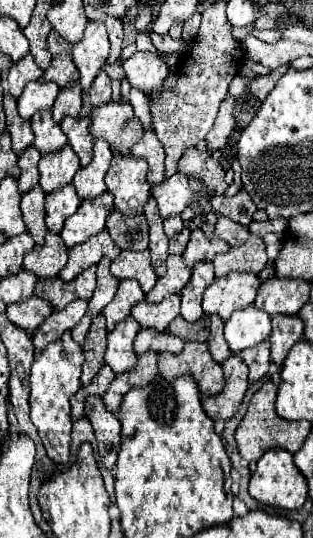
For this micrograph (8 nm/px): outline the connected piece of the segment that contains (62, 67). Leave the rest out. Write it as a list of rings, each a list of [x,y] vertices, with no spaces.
[[[54,30],[48,36],[48,50],[52,54],[50,68],[44,72],[42,80],[56,82],[60,88],[64,88],[68,82],[78,80],[78,68],[72,62],[72,44],[64,42]]]

